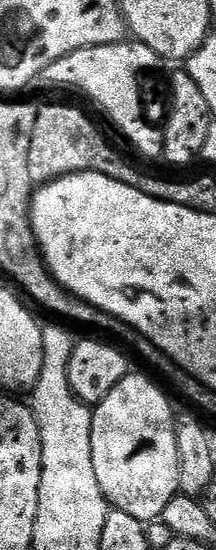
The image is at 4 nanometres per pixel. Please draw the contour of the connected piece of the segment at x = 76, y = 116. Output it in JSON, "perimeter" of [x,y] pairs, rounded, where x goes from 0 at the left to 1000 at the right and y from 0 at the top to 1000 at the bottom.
{"perimeter":[[[213,189],[157,204],[157,235],[130,256],[130,276],[139,269],[139,284],[157,289],[153,325],[227,331],[273,320],[324,320],[347,309],[389,309],[389,287],[454,291],[454,276],[481,276],[509,260],[370,198],[324,189]]]}

